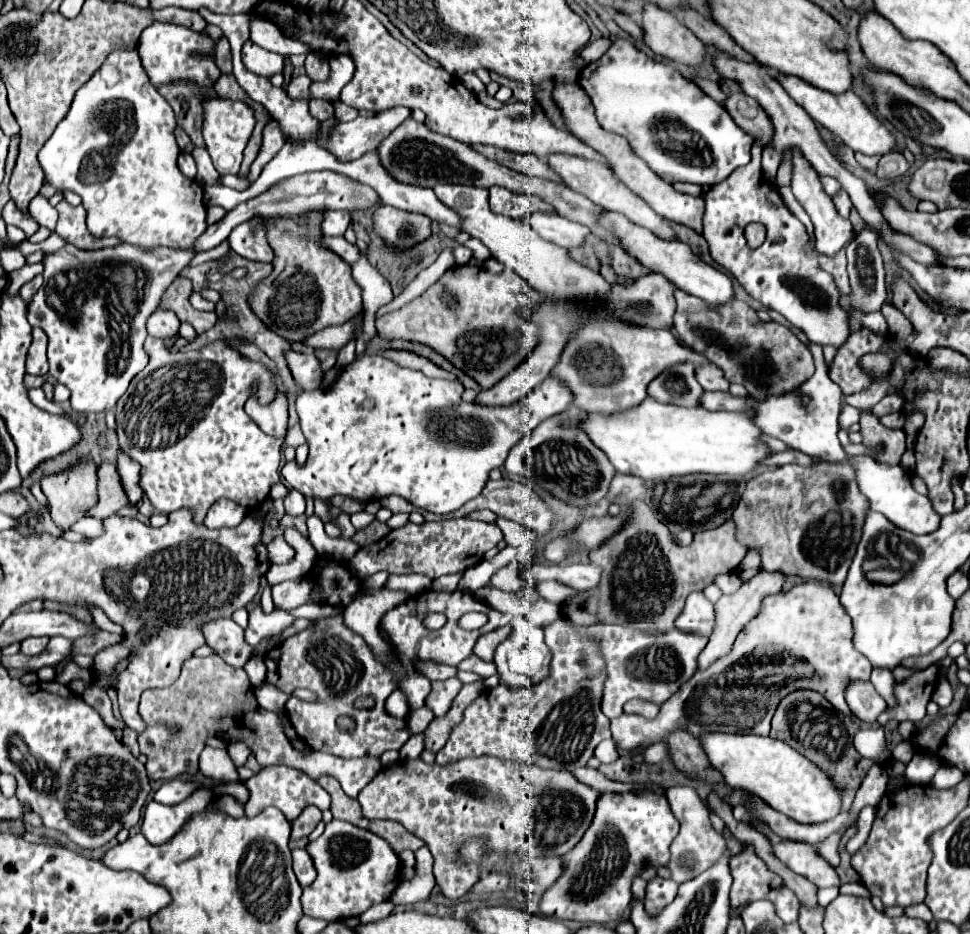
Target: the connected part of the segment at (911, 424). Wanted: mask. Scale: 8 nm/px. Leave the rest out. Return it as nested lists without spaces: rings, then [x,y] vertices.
[[[913,413],[906,417],[904,432],[908,434],[916,434],[923,426],[925,422],[924,415],[922,413]]]

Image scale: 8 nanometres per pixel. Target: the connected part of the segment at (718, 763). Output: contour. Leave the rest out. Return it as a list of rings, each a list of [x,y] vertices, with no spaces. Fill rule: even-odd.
[[[710,732],[700,736],[698,742],[712,768],[724,776],[728,786],[742,788],[760,796],[768,806],[796,822],[824,822],[840,812],[842,798],[830,778],[794,748],[788,748],[788,744],[782,740]]]

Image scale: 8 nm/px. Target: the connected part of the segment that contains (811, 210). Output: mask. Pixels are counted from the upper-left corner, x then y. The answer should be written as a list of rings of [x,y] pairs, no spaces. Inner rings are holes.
[[[788,148],[790,154],[792,154],[792,182],[790,182],[790,188],[796,196],[796,200],[804,206],[804,210],[808,212],[812,224],[814,224],[814,234],[816,234],[816,250],[822,252],[822,254],[836,254],[850,238],[852,238],[852,224],[850,220],[846,218],[840,218],[836,208],[834,208],[834,202],[832,198],[824,192],[822,184],[820,184],[820,176],[818,172],[812,168],[812,164],[808,164],[808,160],[804,160],[802,152],[798,148]]]

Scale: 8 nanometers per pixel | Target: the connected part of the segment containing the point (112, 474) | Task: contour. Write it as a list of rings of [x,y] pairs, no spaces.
[[[102,462],[98,466],[96,476],[98,476],[98,488],[96,488],[98,490],[98,502],[96,502],[96,506],[90,508],[90,512],[86,516],[104,520],[104,518],[116,514],[120,508],[128,506],[130,502],[122,490],[116,466],[112,462]]]

